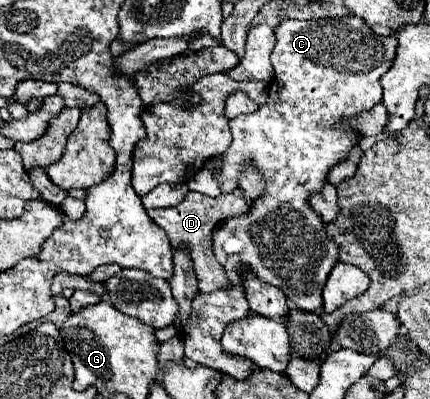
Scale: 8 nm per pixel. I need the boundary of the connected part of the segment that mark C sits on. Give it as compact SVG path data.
M342 16L342 18L324 18L324 20L282 20L282 24L276 28L276 46L272 52L272 66L278 74L274 82L270 84L270 100L260 106L256 112L248 116L236 116L229 120L232 134L230 148L219 156L217 173L218 181L222 185L225 180L240 182L240 172L246 162L252 162L256 170L264 176L264 196L256 200L256 204L250 204L248 212L244 216L232 216L230 220L220 222L214 228L212 242L214 242L214 256L224 266L230 286L222 288L212 294L196 294L192 301L192 314L188 328L184 330L184 344L186 344L186 356L208 366L214 370L222 370L236 380L244 380L252 372L252 364L248 364L248 358L236 358L232 354L226 354L220 348L220 338L228 322L248 316L250 308L244 296L244 286L238 276L238 268L242 264L250 266L264 282L282 288L282 292L290 298L292 306L316 312L322 308L322 288L324 282L332 270L332 266L338 260L338 248L332 244L332 240L326 236L322 218L310 210L308 198L312 192L318 192L324 182L328 170L344 160L348 150L358 142L358 134L344 132L338 126L334 128L334 120L338 122L344 116L358 114L362 110L370 110L374 104L382 98L382 86L380 76L392 66L392 60L396 56L398 46L398 34L390 36L378 36L374 34L360 18L356 16Z

